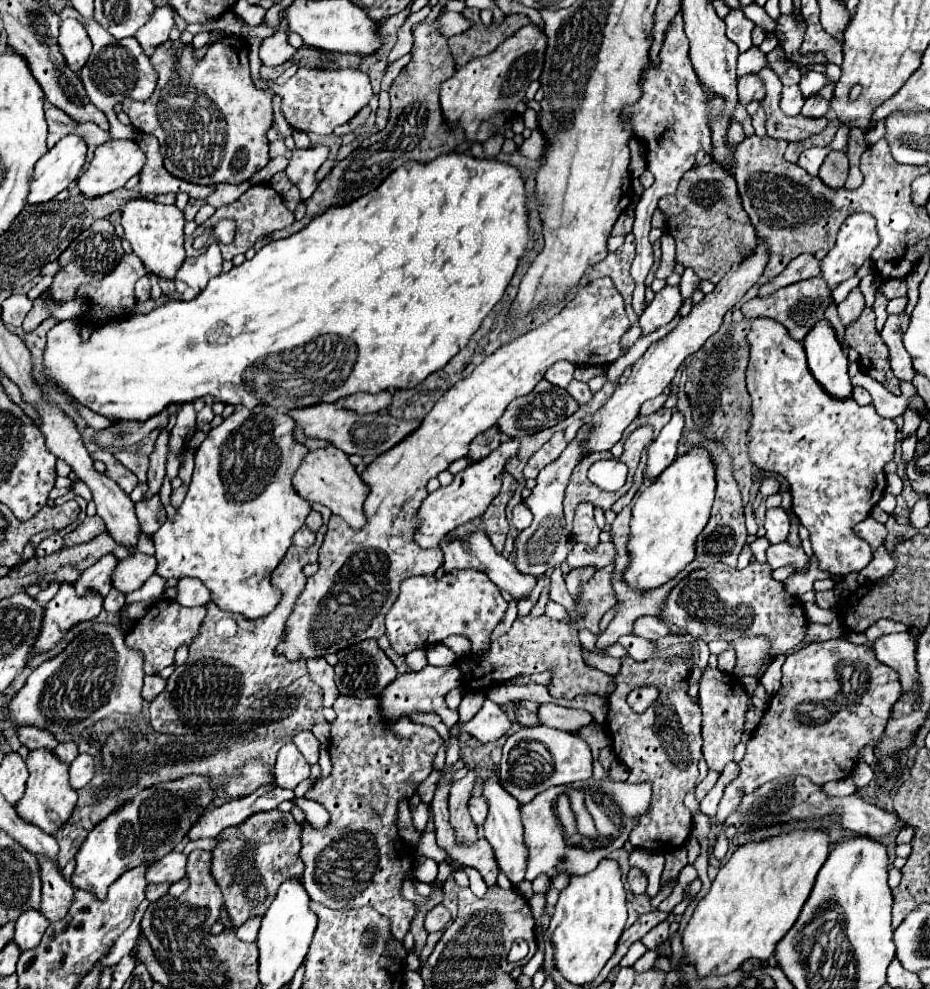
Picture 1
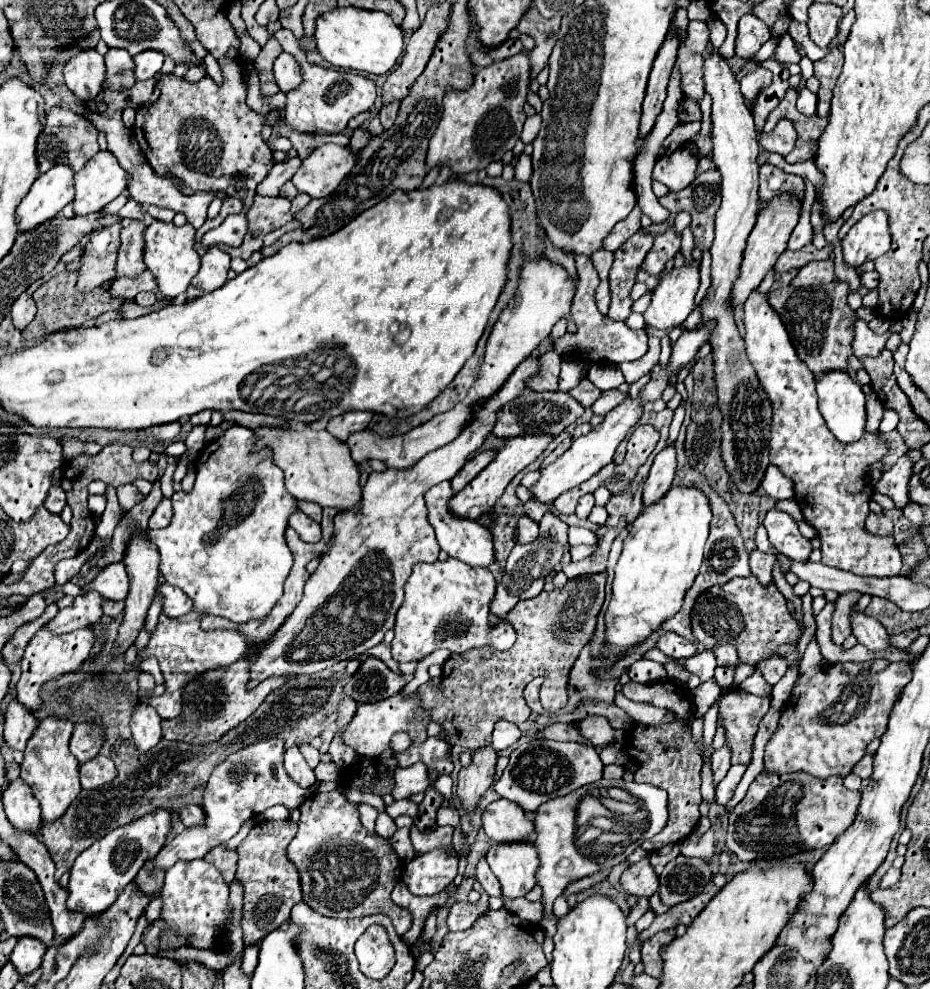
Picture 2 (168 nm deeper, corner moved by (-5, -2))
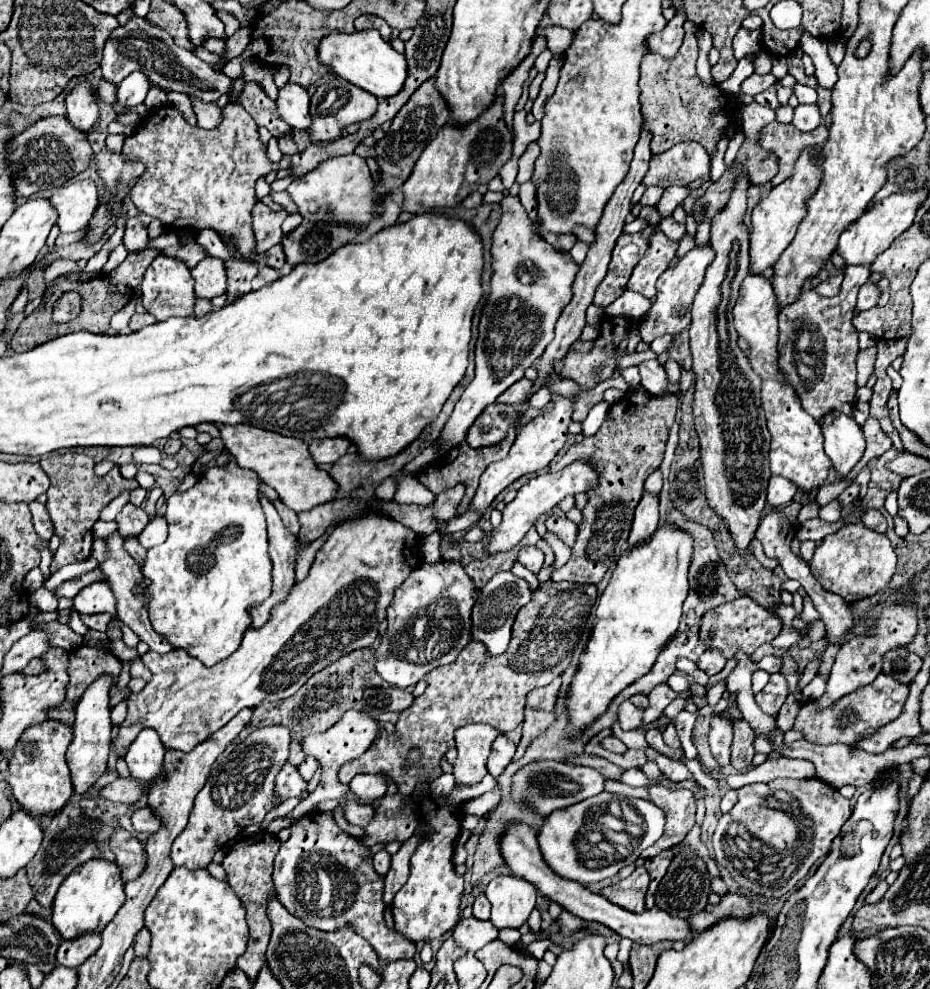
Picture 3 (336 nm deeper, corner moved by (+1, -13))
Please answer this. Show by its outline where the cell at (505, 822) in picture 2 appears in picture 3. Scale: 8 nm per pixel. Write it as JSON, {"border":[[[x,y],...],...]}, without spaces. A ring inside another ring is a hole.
{"border":[[[509,821],[505,823],[505,831],[501,833],[499,837],[499,851],[501,851],[501,857],[505,861],[505,865],[513,871],[513,875],[521,877],[521,879],[527,879],[529,883],[533,883],[537,887],[537,891],[547,897],[549,901],[555,901],[559,903],[565,911],[581,917],[581,919],[587,919],[587,921],[597,921],[597,923],[603,923],[607,925],[609,929],[617,931],[621,937],[629,937],[633,939],[635,943],[641,943],[641,945],[653,945],[657,941],[691,941],[693,935],[689,931],[689,925],[685,923],[685,919],[677,919],[677,917],[671,917],[669,913],[665,913],[663,909],[659,907],[653,907],[653,909],[645,909],[643,913],[631,913],[615,903],[611,903],[609,899],[605,899],[603,895],[599,893],[593,893],[589,891],[587,887],[575,883],[575,881],[567,881],[567,879],[559,879],[549,867],[547,863],[543,861],[541,853],[539,853],[539,845],[537,845],[537,839],[535,839],[535,831],[521,823],[521,821]]]}

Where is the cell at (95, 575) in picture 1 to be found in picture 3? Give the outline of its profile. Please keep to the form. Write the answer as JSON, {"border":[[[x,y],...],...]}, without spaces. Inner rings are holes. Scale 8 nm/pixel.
{"border":[[[33,629],[29,635],[21,637],[11,647],[11,651],[5,655],[1,675],[7,675],[7,673],[15,673],[15,671],[25,669],[31,659],[43,657],[51,649],[53,649],[51,635],[47,635],[47,631],[43,631],[43,629]]]}

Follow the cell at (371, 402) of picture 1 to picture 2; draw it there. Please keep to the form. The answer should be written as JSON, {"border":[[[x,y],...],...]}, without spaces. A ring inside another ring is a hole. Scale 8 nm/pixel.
{"border":[[[345,412],[327,424],[327,432],[335,436],[339,442],[345,442],[349,434],[361,432],[367,428],[367,424],[373,420],[373,414],[369,412]]]}

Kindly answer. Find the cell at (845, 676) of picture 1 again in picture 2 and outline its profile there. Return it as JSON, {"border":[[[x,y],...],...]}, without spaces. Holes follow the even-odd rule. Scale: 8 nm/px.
{"border":[[[813,638],[805,648],[801,670],[791,698],[783,708],[779,728],[767,742],[767,772],[787,774],[803,770],[817,778],[829,778],[833,774],[847,776],[853,762],[863,756],[867,744],[873,738],[881,738],[887,730],[893,704],[909,684],[911,674],[911,664],[889,660],[827,666]]]}

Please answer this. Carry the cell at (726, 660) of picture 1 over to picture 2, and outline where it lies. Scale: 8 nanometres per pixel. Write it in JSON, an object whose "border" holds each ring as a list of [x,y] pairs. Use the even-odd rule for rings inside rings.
{"border":[[[723,644],[723,646],[717,646],[717,648],[713,648],[713,654],[715,654],[715,658],[717,658],[717,664],[719,664],[719,666],[735,664],[735,662],[739,660],[739,656],[737,656],[737,650],[735,650],[733,646],[729,646],[729,644]]]}

